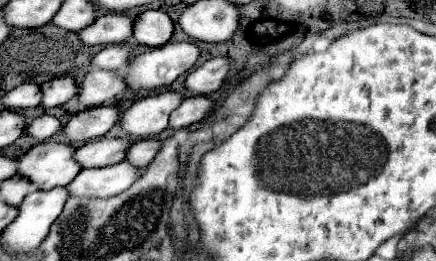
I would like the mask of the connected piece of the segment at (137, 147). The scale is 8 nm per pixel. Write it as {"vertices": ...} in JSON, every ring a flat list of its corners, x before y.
{"vertices":[[138,140,126,150,124,160,136,168,144,168,152,160,152,156,158,152,158,148,160,148,158,140]]}

